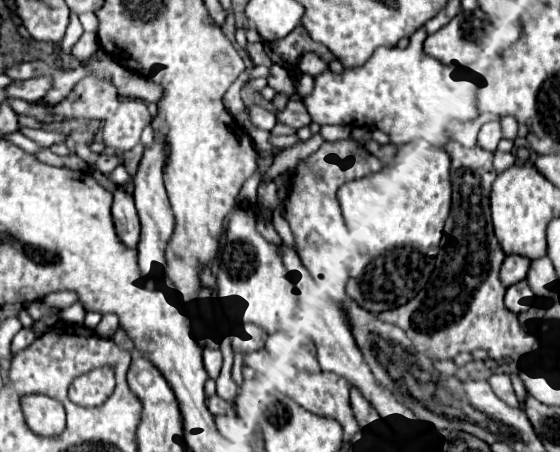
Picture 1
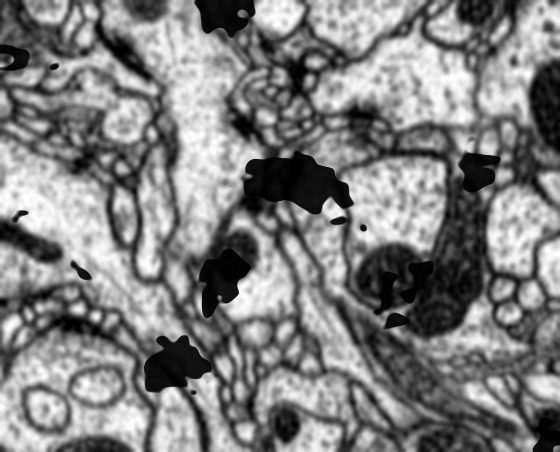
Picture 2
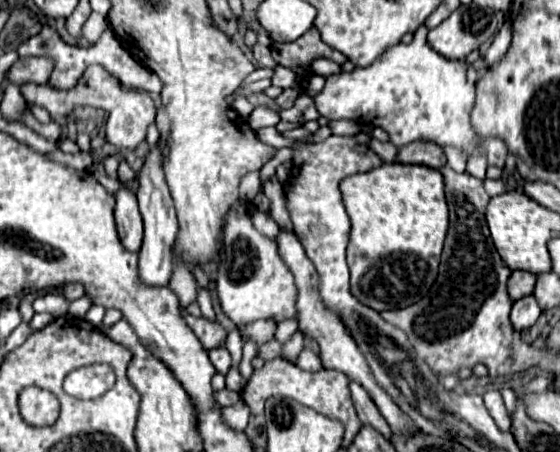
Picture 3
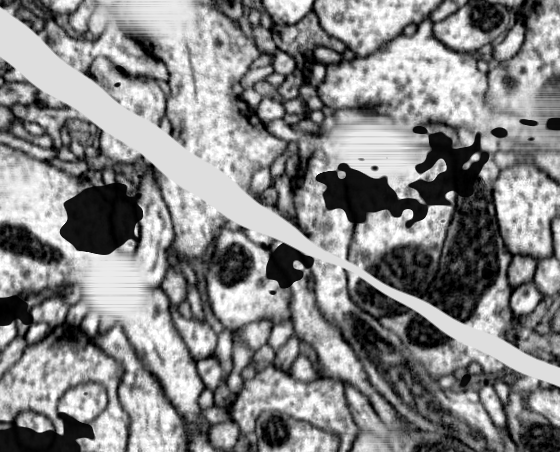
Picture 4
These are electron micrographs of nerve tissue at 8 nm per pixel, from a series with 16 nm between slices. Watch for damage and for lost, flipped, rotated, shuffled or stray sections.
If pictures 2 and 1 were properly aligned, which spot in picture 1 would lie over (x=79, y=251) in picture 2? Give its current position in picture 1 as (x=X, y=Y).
(x=79, y=256)

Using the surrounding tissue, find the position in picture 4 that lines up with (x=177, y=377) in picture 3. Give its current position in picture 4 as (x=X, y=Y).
(x=166, y=394)

